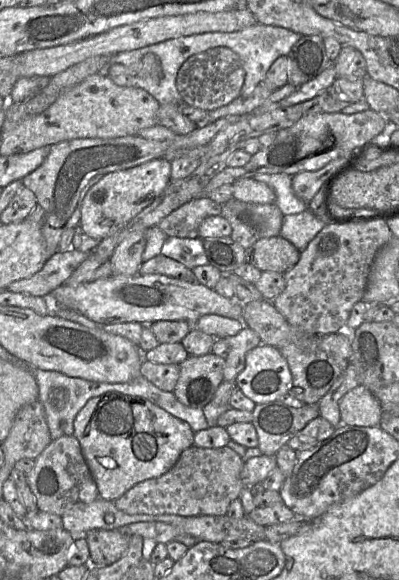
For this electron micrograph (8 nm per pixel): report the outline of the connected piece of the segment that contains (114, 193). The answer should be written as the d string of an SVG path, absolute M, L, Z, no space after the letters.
M157 158L139 166L108 173L85 195L80 227L88 237L101 241L127 226L143 209L151 205L171 181L171 163Z

